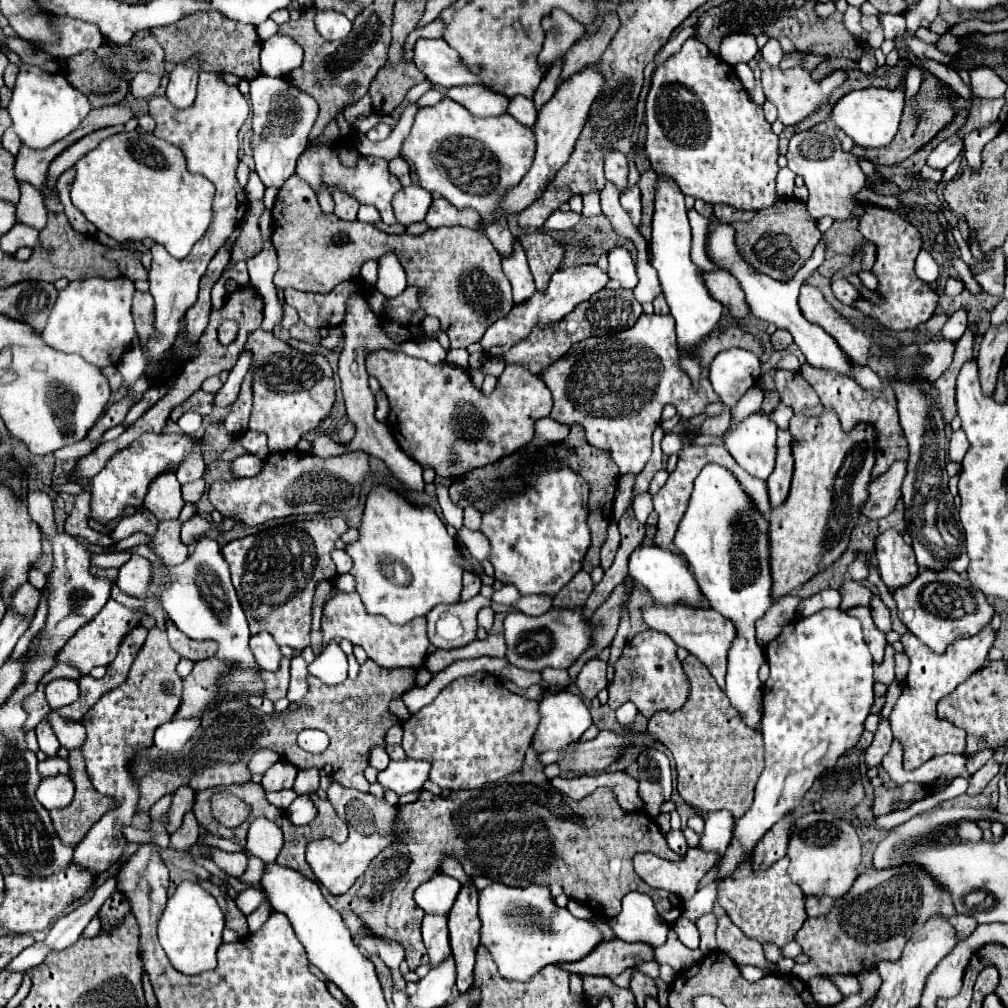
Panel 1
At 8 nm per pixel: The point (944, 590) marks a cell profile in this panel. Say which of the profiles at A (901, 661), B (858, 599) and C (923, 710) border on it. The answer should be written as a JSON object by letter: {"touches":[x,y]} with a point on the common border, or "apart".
{"A":"apart","B":"apart","C":{"touches":[949,644]}}

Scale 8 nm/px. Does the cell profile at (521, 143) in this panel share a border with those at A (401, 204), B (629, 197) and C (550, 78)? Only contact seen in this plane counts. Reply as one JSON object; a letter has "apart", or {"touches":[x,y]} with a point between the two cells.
{"A":{"touches":[425,189]},"B":"apart","C":"apart"}

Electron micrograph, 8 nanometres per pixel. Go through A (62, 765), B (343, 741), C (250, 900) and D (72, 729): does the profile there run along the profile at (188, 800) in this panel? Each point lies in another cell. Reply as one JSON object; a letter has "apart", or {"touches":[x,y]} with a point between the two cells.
{"A":"apart","B":{"touches":[186,784]},"C":"apart","D":"apart"}

